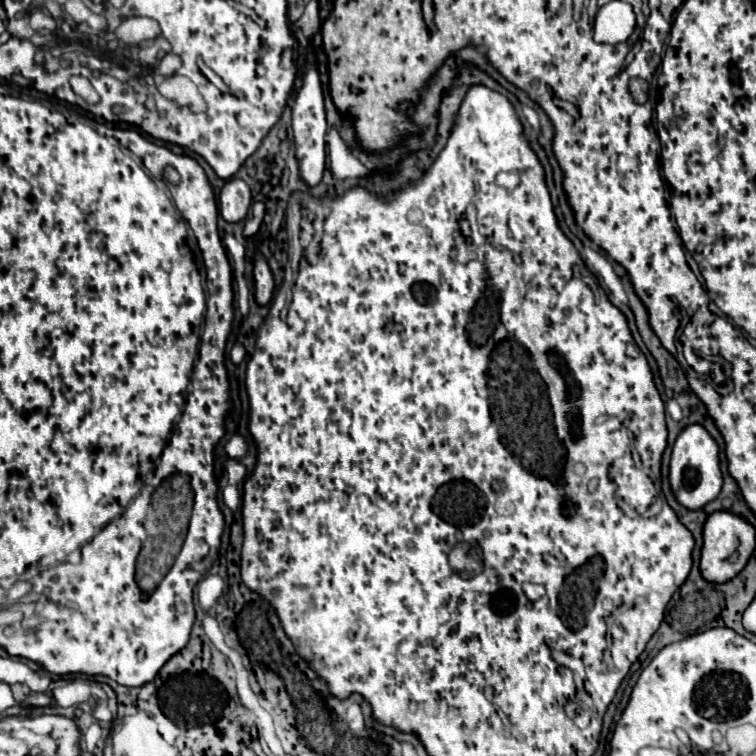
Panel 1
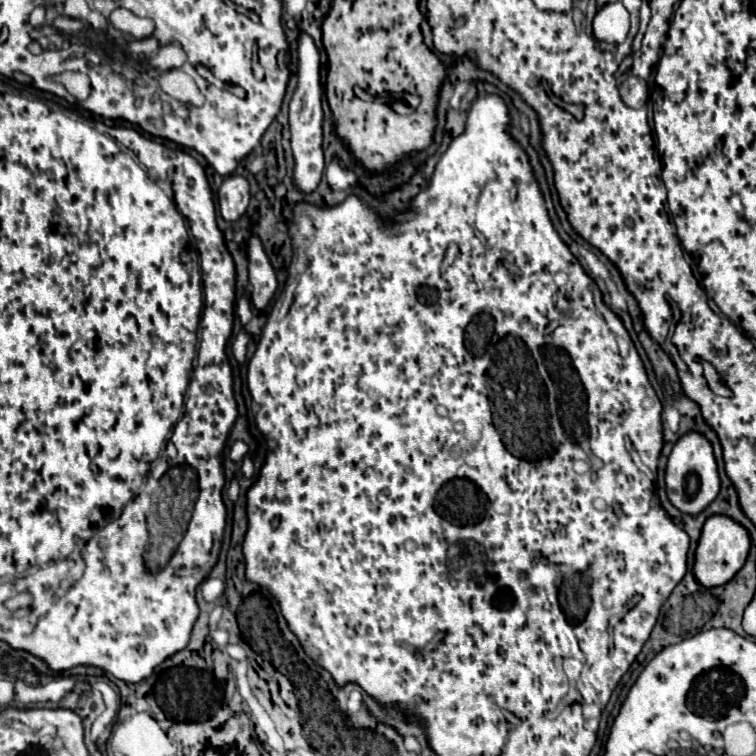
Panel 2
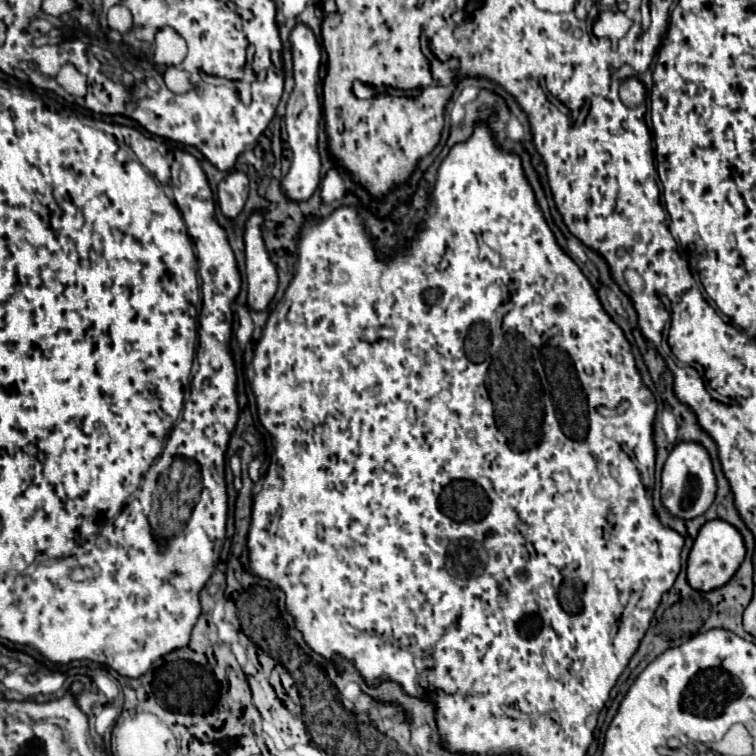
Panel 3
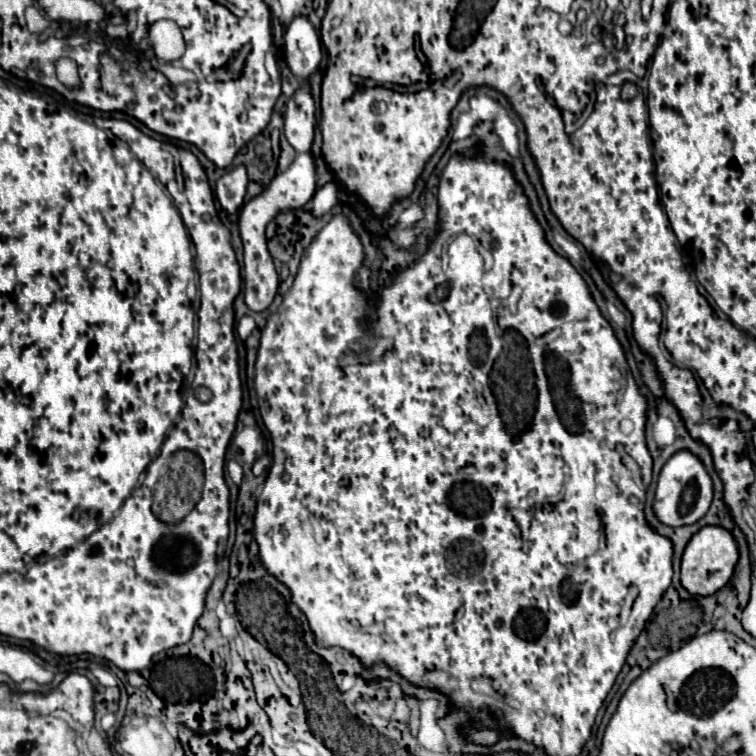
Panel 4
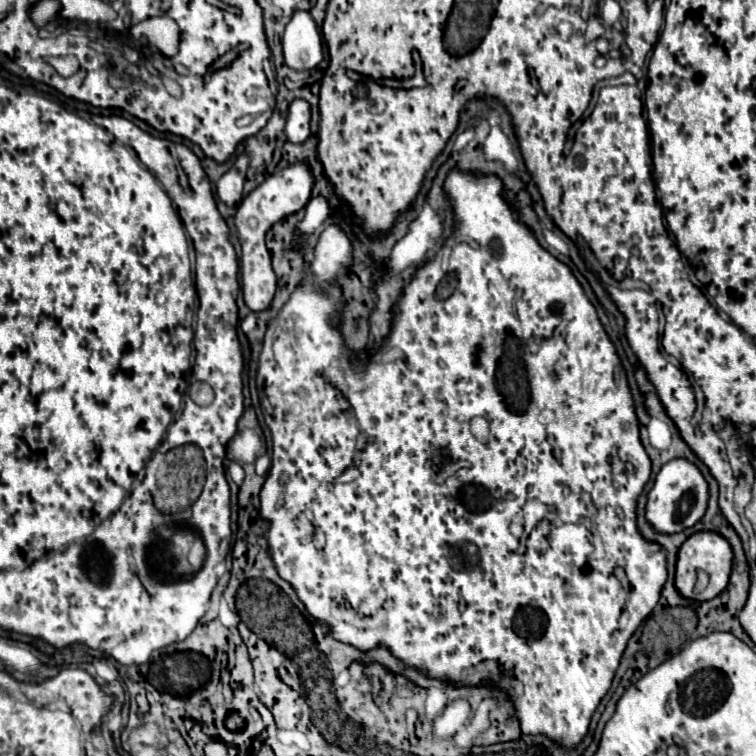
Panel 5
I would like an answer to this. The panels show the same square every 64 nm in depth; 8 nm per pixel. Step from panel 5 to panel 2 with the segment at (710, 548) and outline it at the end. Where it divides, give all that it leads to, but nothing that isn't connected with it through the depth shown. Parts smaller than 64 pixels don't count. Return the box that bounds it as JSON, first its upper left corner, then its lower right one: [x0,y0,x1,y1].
[694,514,752,588]

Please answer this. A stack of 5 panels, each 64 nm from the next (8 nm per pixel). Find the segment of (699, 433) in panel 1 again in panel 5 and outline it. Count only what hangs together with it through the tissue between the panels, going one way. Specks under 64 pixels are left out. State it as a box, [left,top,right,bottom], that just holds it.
[646,458,710,534]

